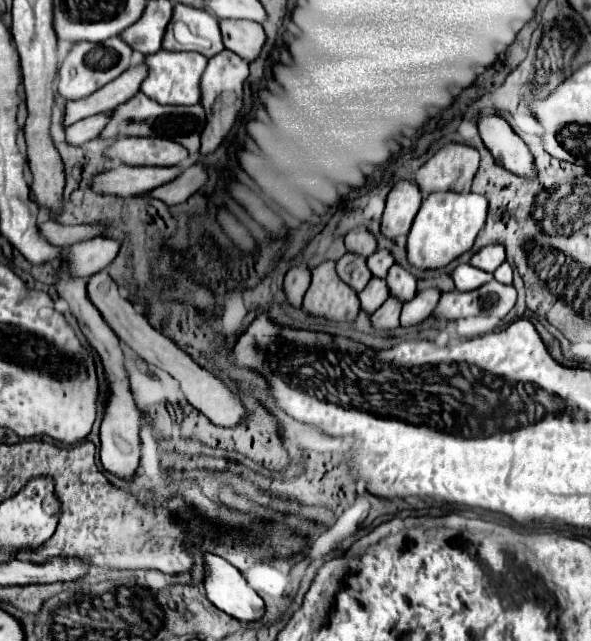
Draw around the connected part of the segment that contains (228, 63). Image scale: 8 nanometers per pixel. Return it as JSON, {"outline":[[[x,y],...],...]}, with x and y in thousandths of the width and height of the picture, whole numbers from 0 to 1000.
{"outline":[[[386,76],[362,86],[352,95],[352,105],[338,123],[338,136],[342,136],[342,161],[338,164],[349,173],[349,198],[342,204],[342,229],[338,229],[342,242],[359,239],[376,223],[379,211],[389,204],[389,198],[399,186],[399,176],[409,167],[409,133],[413,133],[416,120],[420,120],[420,98]]]}

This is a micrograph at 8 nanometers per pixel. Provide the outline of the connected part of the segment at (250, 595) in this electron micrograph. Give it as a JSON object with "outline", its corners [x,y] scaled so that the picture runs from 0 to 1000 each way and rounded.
{"outline":[[[359,863],[345,866],[345,922],[349,922],[352,938],[359,938],[372,953],[379,953],[406,969],[430,969],[447,959],[447,938],[413,906],[406,891],[399,885],[393,885],[386,875],[379,875]]]}

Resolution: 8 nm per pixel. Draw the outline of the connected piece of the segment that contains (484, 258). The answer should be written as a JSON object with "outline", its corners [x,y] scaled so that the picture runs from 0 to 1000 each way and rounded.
{"outline":[[[836,379],[836,382],[822,382],[819,388],[812,388],[812,392],[799,401],[795,413],[799,413],[799,417],[809,417],[809,420],[816,420],[816,423],[836,426],[853,407],[856,407],[853,385],[843,382],[843,379]]]}

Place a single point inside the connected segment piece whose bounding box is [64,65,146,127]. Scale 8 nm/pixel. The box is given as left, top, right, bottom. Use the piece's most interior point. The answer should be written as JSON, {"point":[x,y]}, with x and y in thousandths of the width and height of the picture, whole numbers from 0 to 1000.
{"point":[186,150]}

